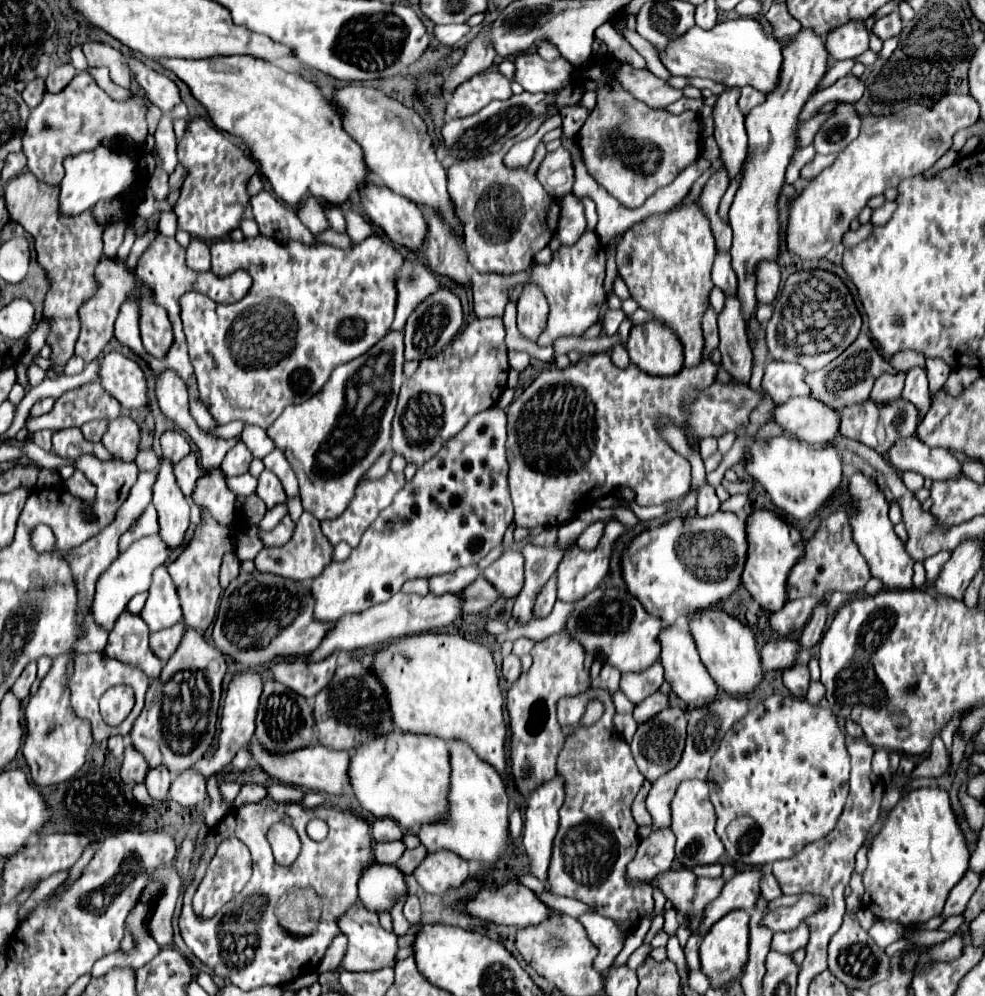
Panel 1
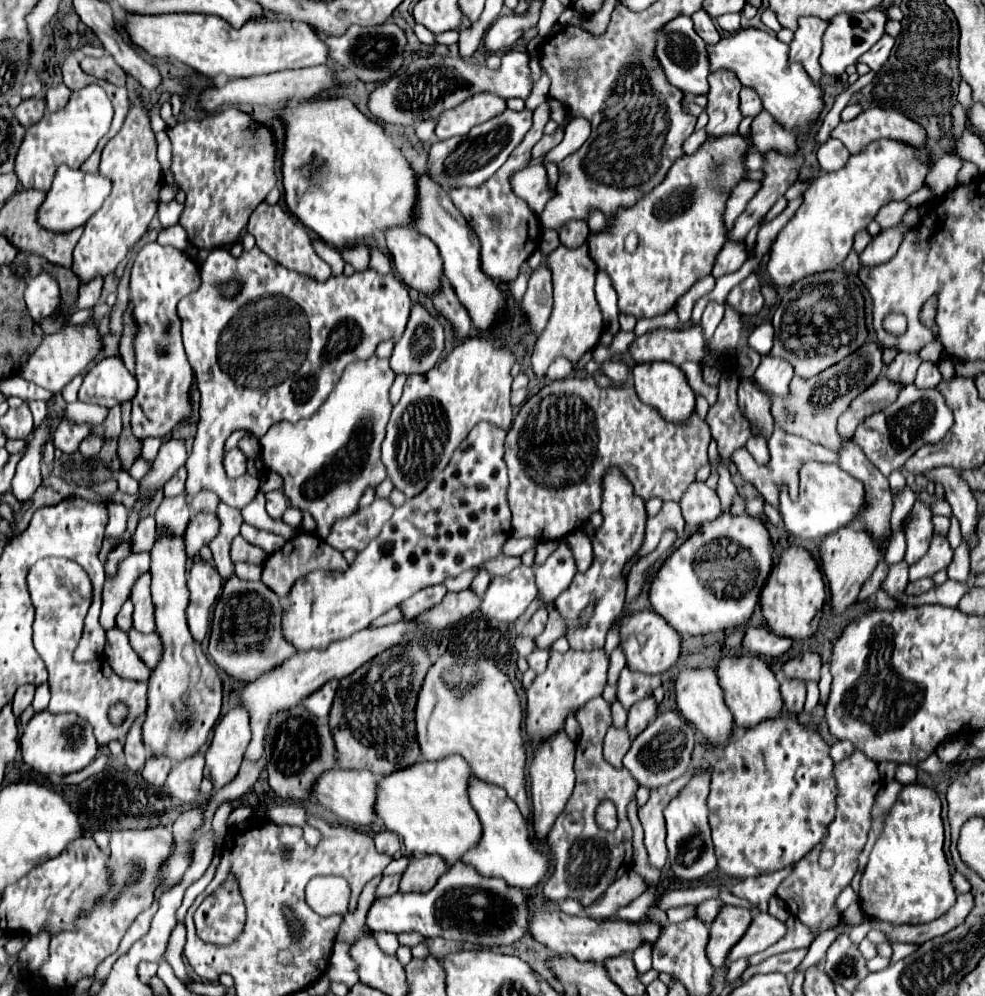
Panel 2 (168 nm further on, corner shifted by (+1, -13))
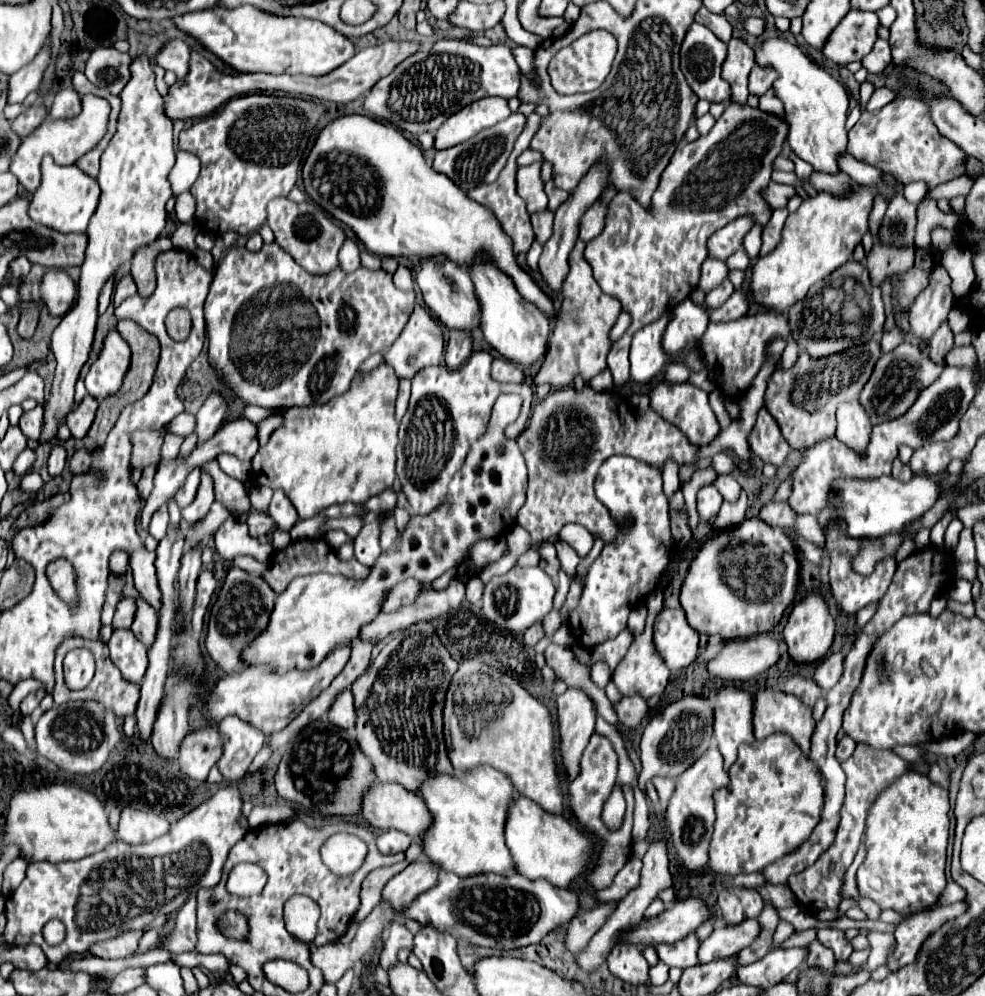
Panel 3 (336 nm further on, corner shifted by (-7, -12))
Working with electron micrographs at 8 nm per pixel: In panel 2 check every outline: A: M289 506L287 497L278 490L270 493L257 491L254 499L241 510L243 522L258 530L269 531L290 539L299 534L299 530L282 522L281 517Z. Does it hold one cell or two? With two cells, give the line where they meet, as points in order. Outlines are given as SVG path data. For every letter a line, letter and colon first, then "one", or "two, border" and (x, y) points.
A: two, border (265, 493), (264, 508), (266, 512), (272, 518), (280, 520)

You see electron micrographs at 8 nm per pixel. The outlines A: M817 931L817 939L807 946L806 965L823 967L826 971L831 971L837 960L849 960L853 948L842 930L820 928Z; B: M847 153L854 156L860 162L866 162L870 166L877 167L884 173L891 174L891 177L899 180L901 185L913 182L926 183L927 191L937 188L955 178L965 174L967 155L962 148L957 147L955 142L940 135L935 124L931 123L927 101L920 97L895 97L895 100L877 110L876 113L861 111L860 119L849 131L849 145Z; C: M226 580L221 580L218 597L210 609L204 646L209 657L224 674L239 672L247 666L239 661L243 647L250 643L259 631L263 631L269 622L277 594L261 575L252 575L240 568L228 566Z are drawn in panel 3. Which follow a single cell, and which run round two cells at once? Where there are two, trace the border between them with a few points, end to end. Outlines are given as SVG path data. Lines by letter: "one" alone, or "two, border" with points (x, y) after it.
A: two, border (817, 939), (833, 953), (836, 960)
B: one
C: one

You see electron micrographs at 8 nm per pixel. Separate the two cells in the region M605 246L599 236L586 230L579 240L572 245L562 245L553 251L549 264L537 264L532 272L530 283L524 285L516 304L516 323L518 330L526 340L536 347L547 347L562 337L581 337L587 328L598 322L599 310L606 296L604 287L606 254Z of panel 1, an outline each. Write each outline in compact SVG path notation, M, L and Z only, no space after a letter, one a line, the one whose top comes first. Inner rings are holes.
M586 230L572 245L562 245L553 251L549 264L537 264L532 272L530 283L543 289L550 311L547 325L535 344L547 347L562 337L581 337L587 328L598 322L599 310L606 296L604 287L606 254L599 236Z
M526 283L516 304L516 323L526 340L536 344L544 332L550 307L543 289L534 283Z

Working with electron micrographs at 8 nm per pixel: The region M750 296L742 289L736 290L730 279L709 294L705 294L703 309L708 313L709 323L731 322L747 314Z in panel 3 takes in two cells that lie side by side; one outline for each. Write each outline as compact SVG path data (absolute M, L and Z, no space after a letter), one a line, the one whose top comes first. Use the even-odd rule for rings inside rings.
M725 279L720 286L714 288L709 294L705 294L705 305L714 309L719 308L723 302L726 302L727 298L730 298L734 291L735 288L730 279Z
M739 289L734 291L719 308L703 305L703 309L708 313L709 323L731 322L747 314L749 301L748 292Z

